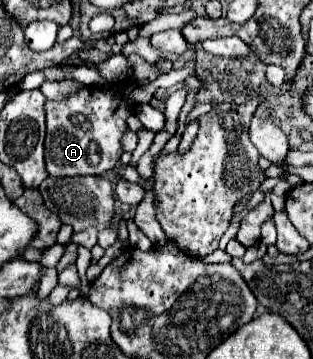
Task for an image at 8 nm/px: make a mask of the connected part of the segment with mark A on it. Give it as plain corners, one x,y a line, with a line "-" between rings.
106,84
102,88
86,86
64,102
46,102
46,170
52,178
102,176
120,162
124,152
122,138
128,132
126,118
134,114
132,108
136,108
138,102
124,84
118,84
118,88

